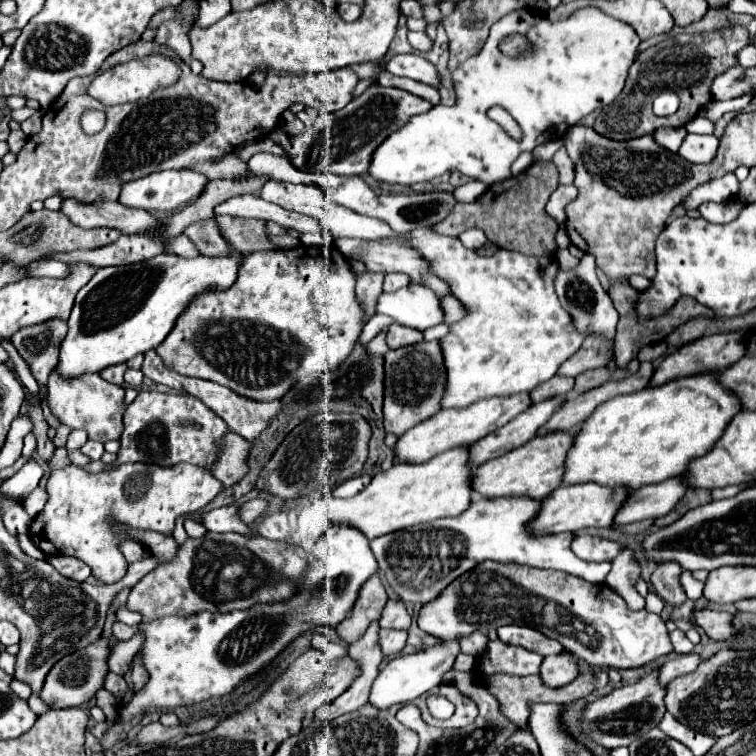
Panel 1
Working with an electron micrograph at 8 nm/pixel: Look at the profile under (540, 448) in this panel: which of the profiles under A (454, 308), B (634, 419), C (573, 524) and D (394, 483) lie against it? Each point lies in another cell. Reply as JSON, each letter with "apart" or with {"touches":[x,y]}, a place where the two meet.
{"A":"apart","B":{"touches":[565,457]},"C":{"touches":[551,492]},"D":{"touches":[470,483]}}

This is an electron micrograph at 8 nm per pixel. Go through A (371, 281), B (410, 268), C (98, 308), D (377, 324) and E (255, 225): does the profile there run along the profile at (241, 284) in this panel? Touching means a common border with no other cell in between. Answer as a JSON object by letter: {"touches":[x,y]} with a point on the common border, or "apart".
{"A":{"touches":[357,300]},"B":{"touches":[342,253]},"C":{"touches":[196,296]},"D":{"touches":[361,331]},"E":{"touches":[262,250]}}

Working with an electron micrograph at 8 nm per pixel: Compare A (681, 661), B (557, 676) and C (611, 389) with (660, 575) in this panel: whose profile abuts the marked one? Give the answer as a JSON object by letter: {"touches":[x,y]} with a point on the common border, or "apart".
{"A":"apart","B":"apart","C":"apart"}

